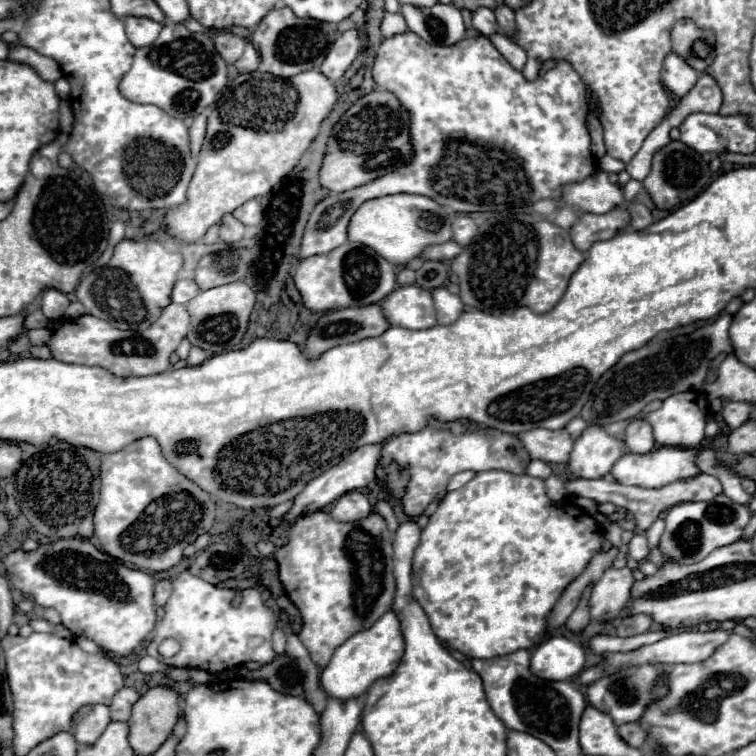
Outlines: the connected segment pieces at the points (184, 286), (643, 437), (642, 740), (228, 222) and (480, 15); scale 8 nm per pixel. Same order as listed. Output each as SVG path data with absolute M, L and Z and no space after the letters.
M178 280L172 288L172 302L178 304L186 304L188 300L192 300L196 294L200 292L200 288L196 286L194 280Z
M636 418L628 424L624 440L626 440L626 450L634 452L634 454L652 452L656 446L654 436L652 436L652 426L648 422L644 422L642 418Z
M622 724L618 726L618 732L634 748L644 748L644 744L648 742L648 732L640 724Z
M226 214L220 222L220 240L226 244L234 244L244 236L244 224L238 222L232 214Z
M476 8L472 12L472 26L484 34L484 36L490 36L494 32L498 32L498 24L496 24L496 18L494 18L494 12L490 8Z

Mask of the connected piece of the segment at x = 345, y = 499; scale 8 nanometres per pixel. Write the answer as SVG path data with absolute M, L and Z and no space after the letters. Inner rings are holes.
M348 492L344 496L340 496L336 502L334 502L334 508L332 508L332 516L334 520L338 522L352 522L352 520L360 520L364 516L370 514L370 502L364 494L360 492Z

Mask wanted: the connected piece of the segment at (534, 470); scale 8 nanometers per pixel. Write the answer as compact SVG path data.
M532 460L532 462L528 464L528 468L526 468L526 474L546 480L546 478L552 474L552 468L550 468L546 462L542 462L542 460Z

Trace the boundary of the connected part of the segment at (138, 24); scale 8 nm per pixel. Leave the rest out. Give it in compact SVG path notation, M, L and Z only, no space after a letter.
M130 16L130 18L124 18L124 26L126 26L126 34L128 34L128 40L136 46L136 48L142 48L142 46L148 46L152 44L162 26L160 22L154 22L150 18L136 18L136 16Z

